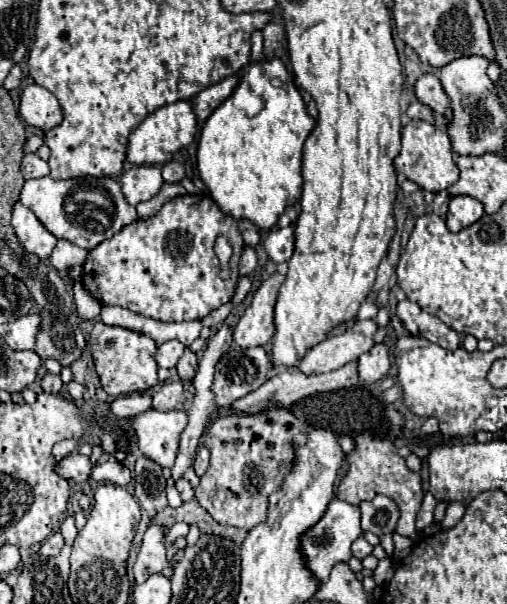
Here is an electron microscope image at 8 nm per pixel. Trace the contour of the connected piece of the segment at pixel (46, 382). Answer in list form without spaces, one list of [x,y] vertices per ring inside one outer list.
[[[46,373],[44,379],[42,379],[42,389],[46,393],[60,393],[62,389],[62,381],[60,381],[60,375],[52,375],[52,373]]]

